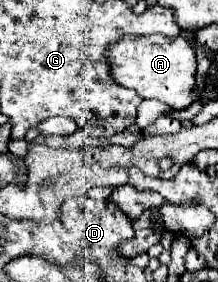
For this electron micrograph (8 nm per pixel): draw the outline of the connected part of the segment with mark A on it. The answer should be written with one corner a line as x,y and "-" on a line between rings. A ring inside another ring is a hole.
160,34
154,36
140,36
140,38
122,38
114,42
110,48
110,68
112,78
126,86
136,90
142,98
156,98
164,104
168,104
174,110
186,110
192,102
200,100
200,92
196,92
196,54
192,44
178,36
178,38
166,38

